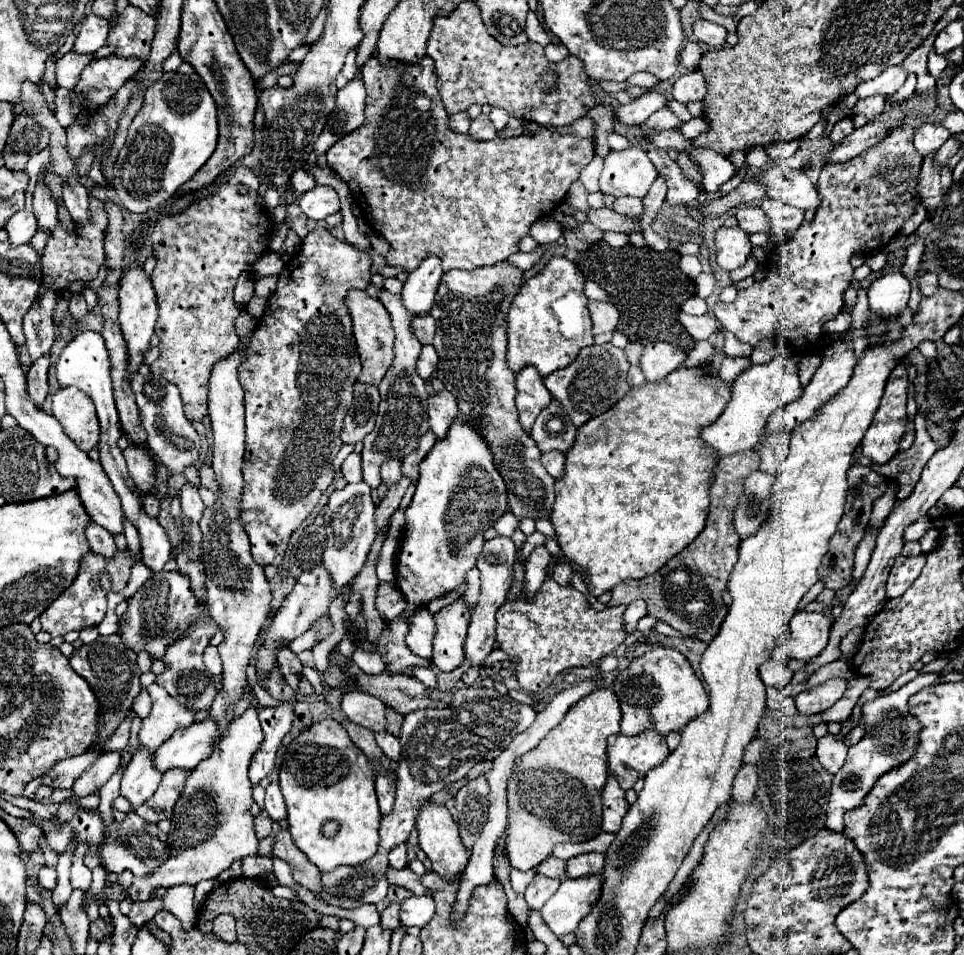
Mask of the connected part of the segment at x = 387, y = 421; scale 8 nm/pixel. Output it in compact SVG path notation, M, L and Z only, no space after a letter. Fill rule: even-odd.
M381 288L377 292L377 298L381 300L381 304L385 304L385 308L393 320L395 360L379 384L381 404L379 404L375 430L369 436L365 436L365 440L363 440L363 446L365 446L361 452L363 480L371 488L377 488L381 484L381 478L379 478L381 464L391 458L403 460L405 456L409 456L417 448L421 436L429 430L429 424L427 424L427 396L429 394L425 390L425 380L417 374L417 358L419 358L423 344L417 340L417 336L413 334L413 328L411 328L411 320L415 318L415 314L405 310L405 306L401 302L401 294L391 294L385 288Z

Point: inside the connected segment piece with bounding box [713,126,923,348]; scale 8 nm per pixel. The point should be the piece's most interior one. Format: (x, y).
(793, 301)

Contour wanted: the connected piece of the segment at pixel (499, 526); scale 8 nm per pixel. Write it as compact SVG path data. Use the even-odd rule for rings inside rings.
M505 512L505 514L493 524L493 528L495 528L499 534L503 534L503 536L511 536L517 526L519 526L519 520L517 520L511 512Z

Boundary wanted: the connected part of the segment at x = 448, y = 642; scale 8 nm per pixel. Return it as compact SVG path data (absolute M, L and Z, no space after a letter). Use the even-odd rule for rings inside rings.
M445 606L437 614L433 614L433 620L437 628L433 636L431 662L443 672L455 670L465 658L461 652L461 644L469 626L467 608Z

